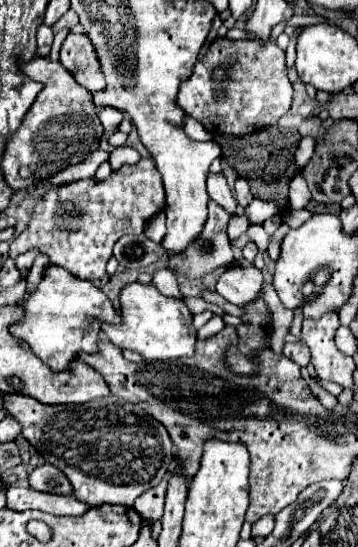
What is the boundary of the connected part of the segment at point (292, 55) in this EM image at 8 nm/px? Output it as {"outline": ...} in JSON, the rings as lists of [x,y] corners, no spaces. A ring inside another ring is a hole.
{"outline":[[[299,27],[297,30],[297,34],[290,37],[290,44],[288,45],[285,53],[286,53],[286,65],[287,68],[291,68],[294,66],[295,58],[296,58],[296,43],[299,35],[303,31],[303,27]]]}

